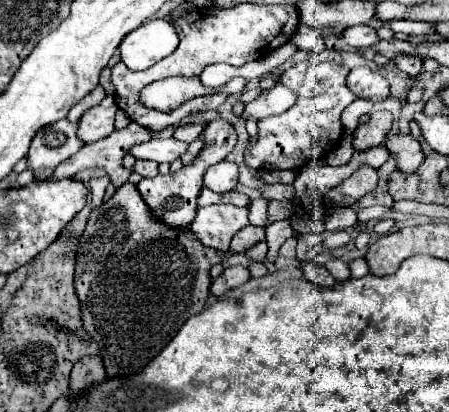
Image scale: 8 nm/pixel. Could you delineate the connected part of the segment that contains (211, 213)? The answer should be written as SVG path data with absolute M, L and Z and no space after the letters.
M212 204L206 208L198 208L196 218L192 222L192 230L202 244L226 252L232 236L248 226L248 208L238 208L232 204Z

